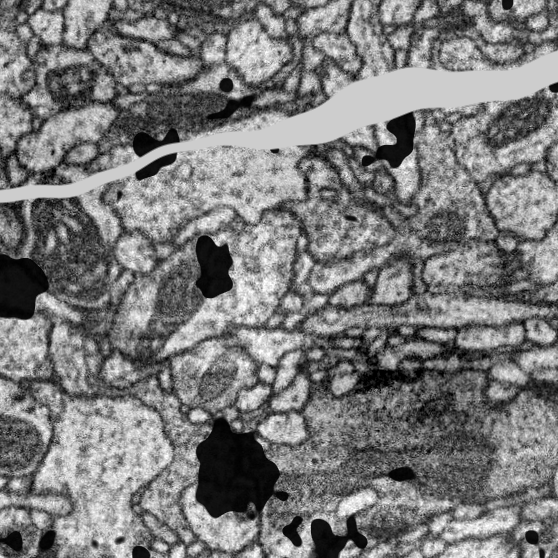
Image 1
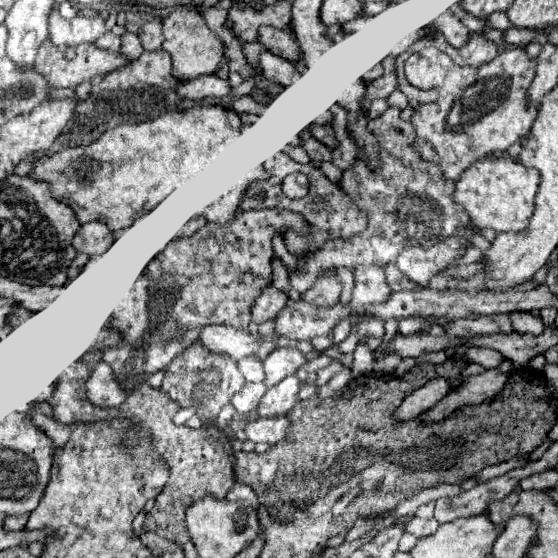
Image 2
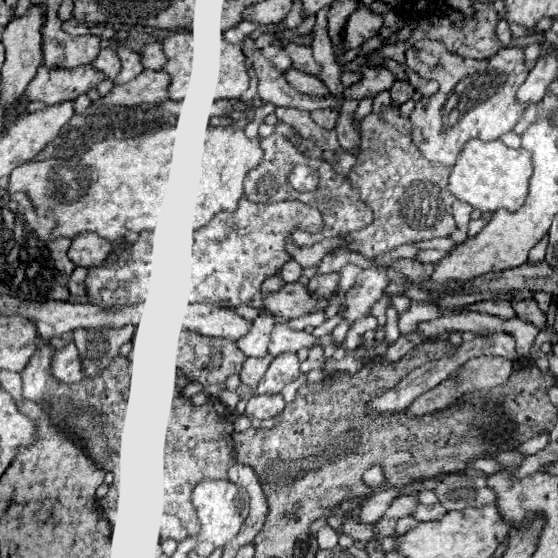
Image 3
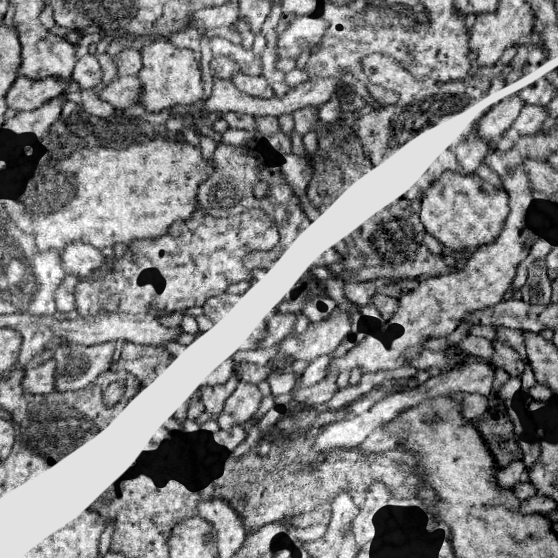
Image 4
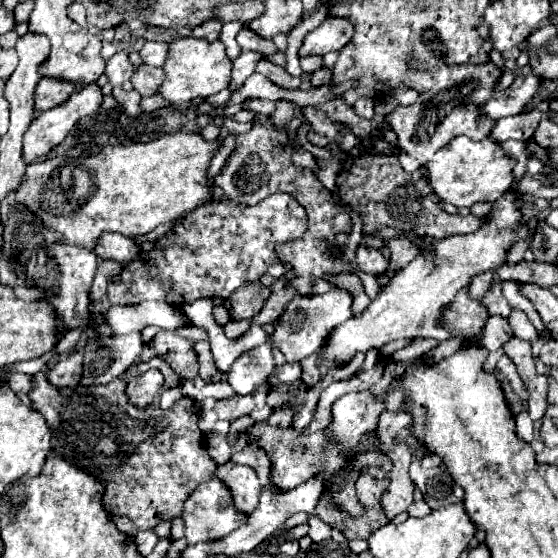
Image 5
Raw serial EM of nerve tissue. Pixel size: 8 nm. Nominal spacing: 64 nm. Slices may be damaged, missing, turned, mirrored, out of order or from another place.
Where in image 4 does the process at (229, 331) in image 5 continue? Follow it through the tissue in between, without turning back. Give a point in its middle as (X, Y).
(262, 357)

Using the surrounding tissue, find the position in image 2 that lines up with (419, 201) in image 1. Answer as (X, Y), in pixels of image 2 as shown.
(388, 186)

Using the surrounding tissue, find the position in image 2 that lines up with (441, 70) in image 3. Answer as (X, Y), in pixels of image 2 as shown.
(438, 79)

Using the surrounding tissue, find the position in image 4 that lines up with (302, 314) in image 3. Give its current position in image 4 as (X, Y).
(266, 346)

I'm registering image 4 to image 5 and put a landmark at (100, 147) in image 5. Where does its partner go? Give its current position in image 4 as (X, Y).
(67, 152)

